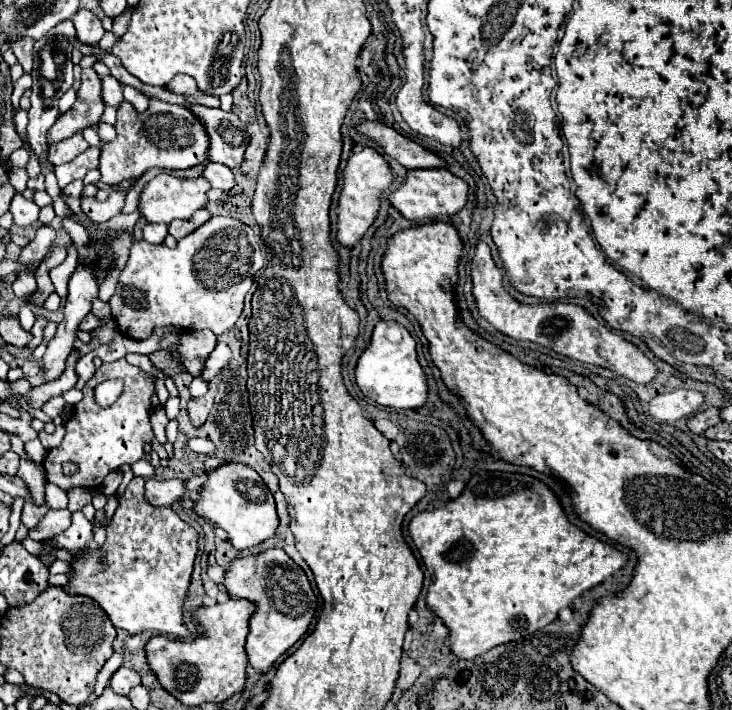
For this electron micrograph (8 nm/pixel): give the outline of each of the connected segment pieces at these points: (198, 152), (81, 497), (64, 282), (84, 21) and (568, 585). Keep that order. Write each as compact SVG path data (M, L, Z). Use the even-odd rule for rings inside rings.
M150 97L148 109L144 113L138 113L128 101L122 101L118 107L116 131L116 139L102 145L100 153L100 181L106 185L140 179L152 167L190 169L194 165L208 163L210 139L206 133L206 125L188 107L172 105Z
M70 489L68 491L68 509L70 511L80 511L86 503L90 503L94 497L94 491L88 489Z
M68 247L68 257L64 259L64 263L62 265L58 265L58 267L54 267L52 271L50 271L50 277L52 277L52 283L54 283L54 287L56 287L56 293L60 293L61 299L67 296L68 293L68 279L70 279L70 275L72 275L72 271L76 269L76 247Z
M80 9L74 17L72 17L74 25L76 25L76 37L82 43L88 45L98 45L98 41L102 39L102 35L106 33L102 27L102 21L98 19L96 13L88 11L88 9Z
M482 471L482 473L476 473L464 493L454 499L454 501L448 501L446 507L438 507L434 511L422 511L418 513L412 521L410 521L410 535L424 559L424 565L428 567L428 571L432 571L432 583L428 587L428 595L426 595L426 601L428 601L428 607L434 611L434 615L438 615L444 625L448 625L450 629L450 649L456 657L460 659L476 659L478 655L490 651L492 647L496 645L502 645L502 643L508 643L508 641L516 641L528 633L534 633L534 631L540 631L542 627L546 627L548 623L556 621L558 619L558 611L568 607L576 597L580 597L586 589L592 589L596 585L600 585L606 577L612 577L626 561L628 561L628 555L618 551L616 547L596 539L596 537L590 537L588 533L584 533L580 527L576 527L574 523L568 521L568 515L560 503L560 499L556 497L556 493L542 481L530 477L530 475L520 475L520 473L488 473L488 471Z

